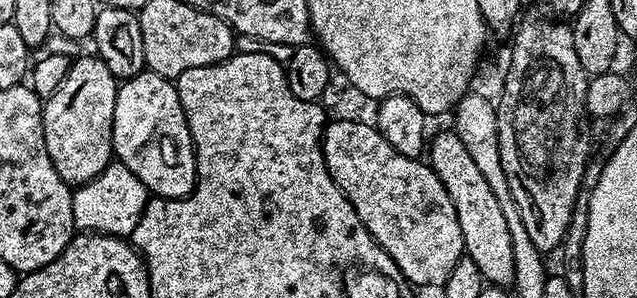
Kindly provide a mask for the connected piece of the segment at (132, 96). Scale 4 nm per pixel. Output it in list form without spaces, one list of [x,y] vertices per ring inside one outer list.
[[[146,69],[118,86],[113,118],[113,154],[124,167],[135,173],[135,177],[139,177],[139,181],[143,181],[143,185],[154,196],[184,199],[191,194],[197,185],[197,152],[193,150],[193,138],[179,101],[179,93],[170,80]]]

